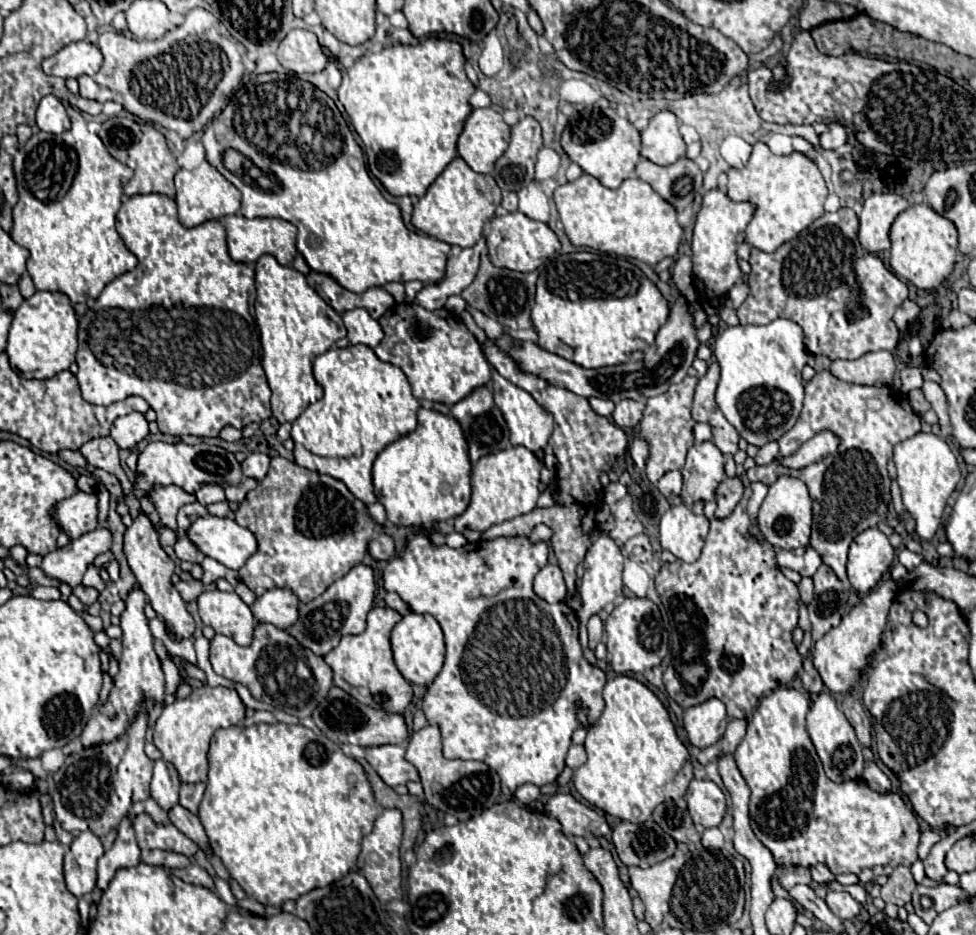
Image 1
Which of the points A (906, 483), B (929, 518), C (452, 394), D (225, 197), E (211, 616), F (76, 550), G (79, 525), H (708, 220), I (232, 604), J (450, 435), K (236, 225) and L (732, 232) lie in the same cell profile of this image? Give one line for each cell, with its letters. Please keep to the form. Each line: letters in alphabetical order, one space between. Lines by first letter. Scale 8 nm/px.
A B
C
D
E I
F
G
H L
J
K

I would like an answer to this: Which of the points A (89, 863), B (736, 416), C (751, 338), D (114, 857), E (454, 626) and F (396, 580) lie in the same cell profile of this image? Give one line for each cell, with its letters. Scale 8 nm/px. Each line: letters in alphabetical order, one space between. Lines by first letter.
A
B C
D
E F

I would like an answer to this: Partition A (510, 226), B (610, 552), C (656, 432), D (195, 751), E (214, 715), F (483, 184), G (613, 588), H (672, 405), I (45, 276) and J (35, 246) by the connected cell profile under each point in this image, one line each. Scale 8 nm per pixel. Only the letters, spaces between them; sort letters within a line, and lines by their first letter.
A
B G
C H
D E
F
I J

